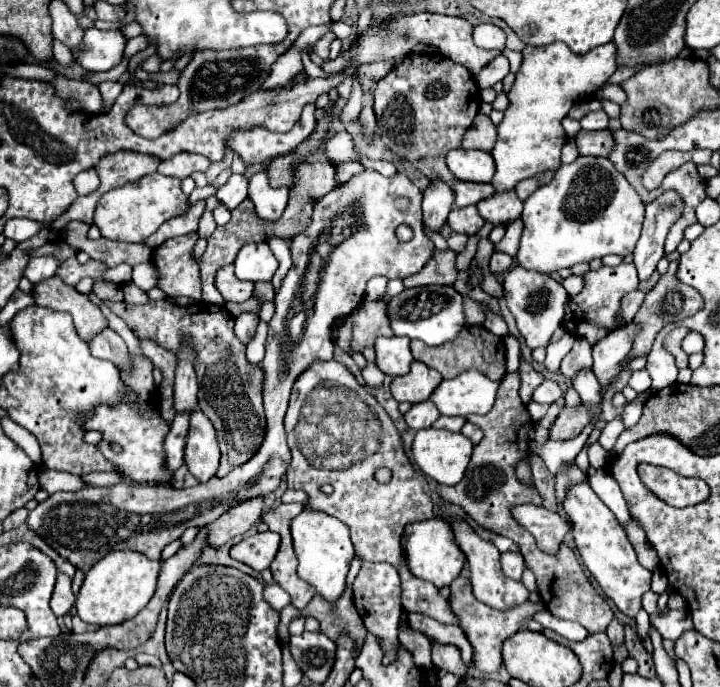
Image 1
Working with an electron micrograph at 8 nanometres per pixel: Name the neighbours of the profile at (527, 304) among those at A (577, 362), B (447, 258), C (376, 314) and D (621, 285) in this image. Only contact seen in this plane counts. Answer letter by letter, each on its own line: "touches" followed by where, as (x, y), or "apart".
A: apart
B: apart
C: apart
D: touches (564, 311)

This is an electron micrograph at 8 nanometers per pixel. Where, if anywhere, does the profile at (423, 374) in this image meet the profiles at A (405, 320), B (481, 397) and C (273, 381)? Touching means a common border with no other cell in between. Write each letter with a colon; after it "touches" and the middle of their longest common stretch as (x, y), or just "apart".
A: apart
B: touches (435, 388)
C: apart

